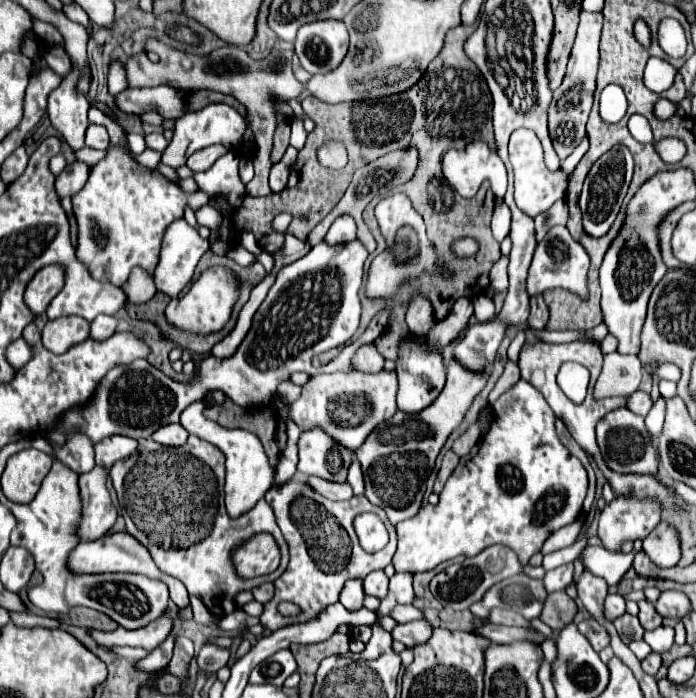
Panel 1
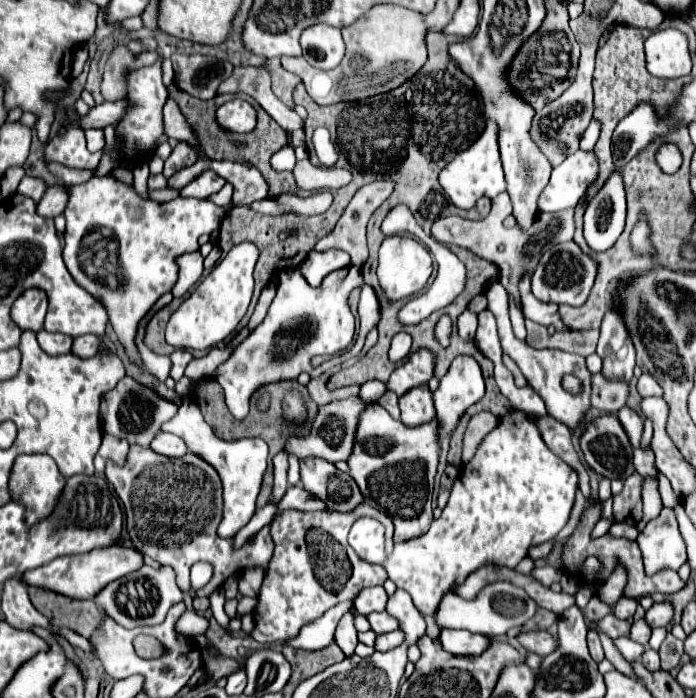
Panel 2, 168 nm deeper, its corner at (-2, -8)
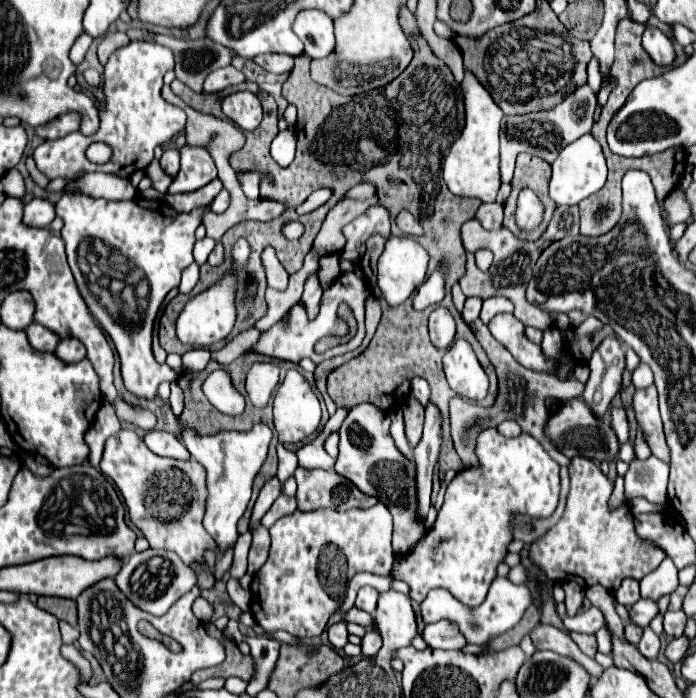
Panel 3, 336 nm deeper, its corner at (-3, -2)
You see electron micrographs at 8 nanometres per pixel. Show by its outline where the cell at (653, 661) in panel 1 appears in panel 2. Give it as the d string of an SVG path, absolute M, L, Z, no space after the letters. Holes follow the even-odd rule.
M650 646L644 648L644 654L642 654L640 662L642 662L648 670L660 670L660 658L658 658L658 652L652 650Z

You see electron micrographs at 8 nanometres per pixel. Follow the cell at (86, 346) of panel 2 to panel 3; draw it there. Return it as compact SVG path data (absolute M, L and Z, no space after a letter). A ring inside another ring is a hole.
M65 338L59 342L55 354L63 360L63 362L79 362L85 358L87 350L83 348L83 342L77 338Z

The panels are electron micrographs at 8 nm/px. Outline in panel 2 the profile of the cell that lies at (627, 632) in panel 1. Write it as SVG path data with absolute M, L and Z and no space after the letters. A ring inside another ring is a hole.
M606 614L602 620L592 622L590 630L602 630L610 638L618 638L618 636L628 636L630 624L626 620L618 620L614 614Z

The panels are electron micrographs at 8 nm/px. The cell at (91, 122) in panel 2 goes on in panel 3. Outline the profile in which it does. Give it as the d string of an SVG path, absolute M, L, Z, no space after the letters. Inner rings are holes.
M67 112L67 114L57 116L57 118L51 120L49 124L35 128L35 134L41 136L41 138L55 140L55 138L63 138L63 136L79 130L79 124L81 124L79 112Z

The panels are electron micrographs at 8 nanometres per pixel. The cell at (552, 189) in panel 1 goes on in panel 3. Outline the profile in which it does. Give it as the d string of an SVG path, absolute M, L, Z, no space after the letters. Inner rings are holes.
M585 134L579 140L565 146L551 166L553 166L553 176L549 182L549 196L555 204L567 204L567 206L579 204L587 196L595 194L607 180L607 164L603 150L591 134Z

